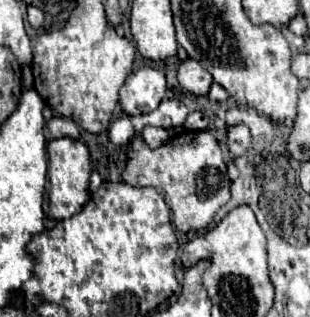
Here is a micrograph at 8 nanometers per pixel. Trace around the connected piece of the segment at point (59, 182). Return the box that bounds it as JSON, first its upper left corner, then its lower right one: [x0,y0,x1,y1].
[47,138,91,220]

